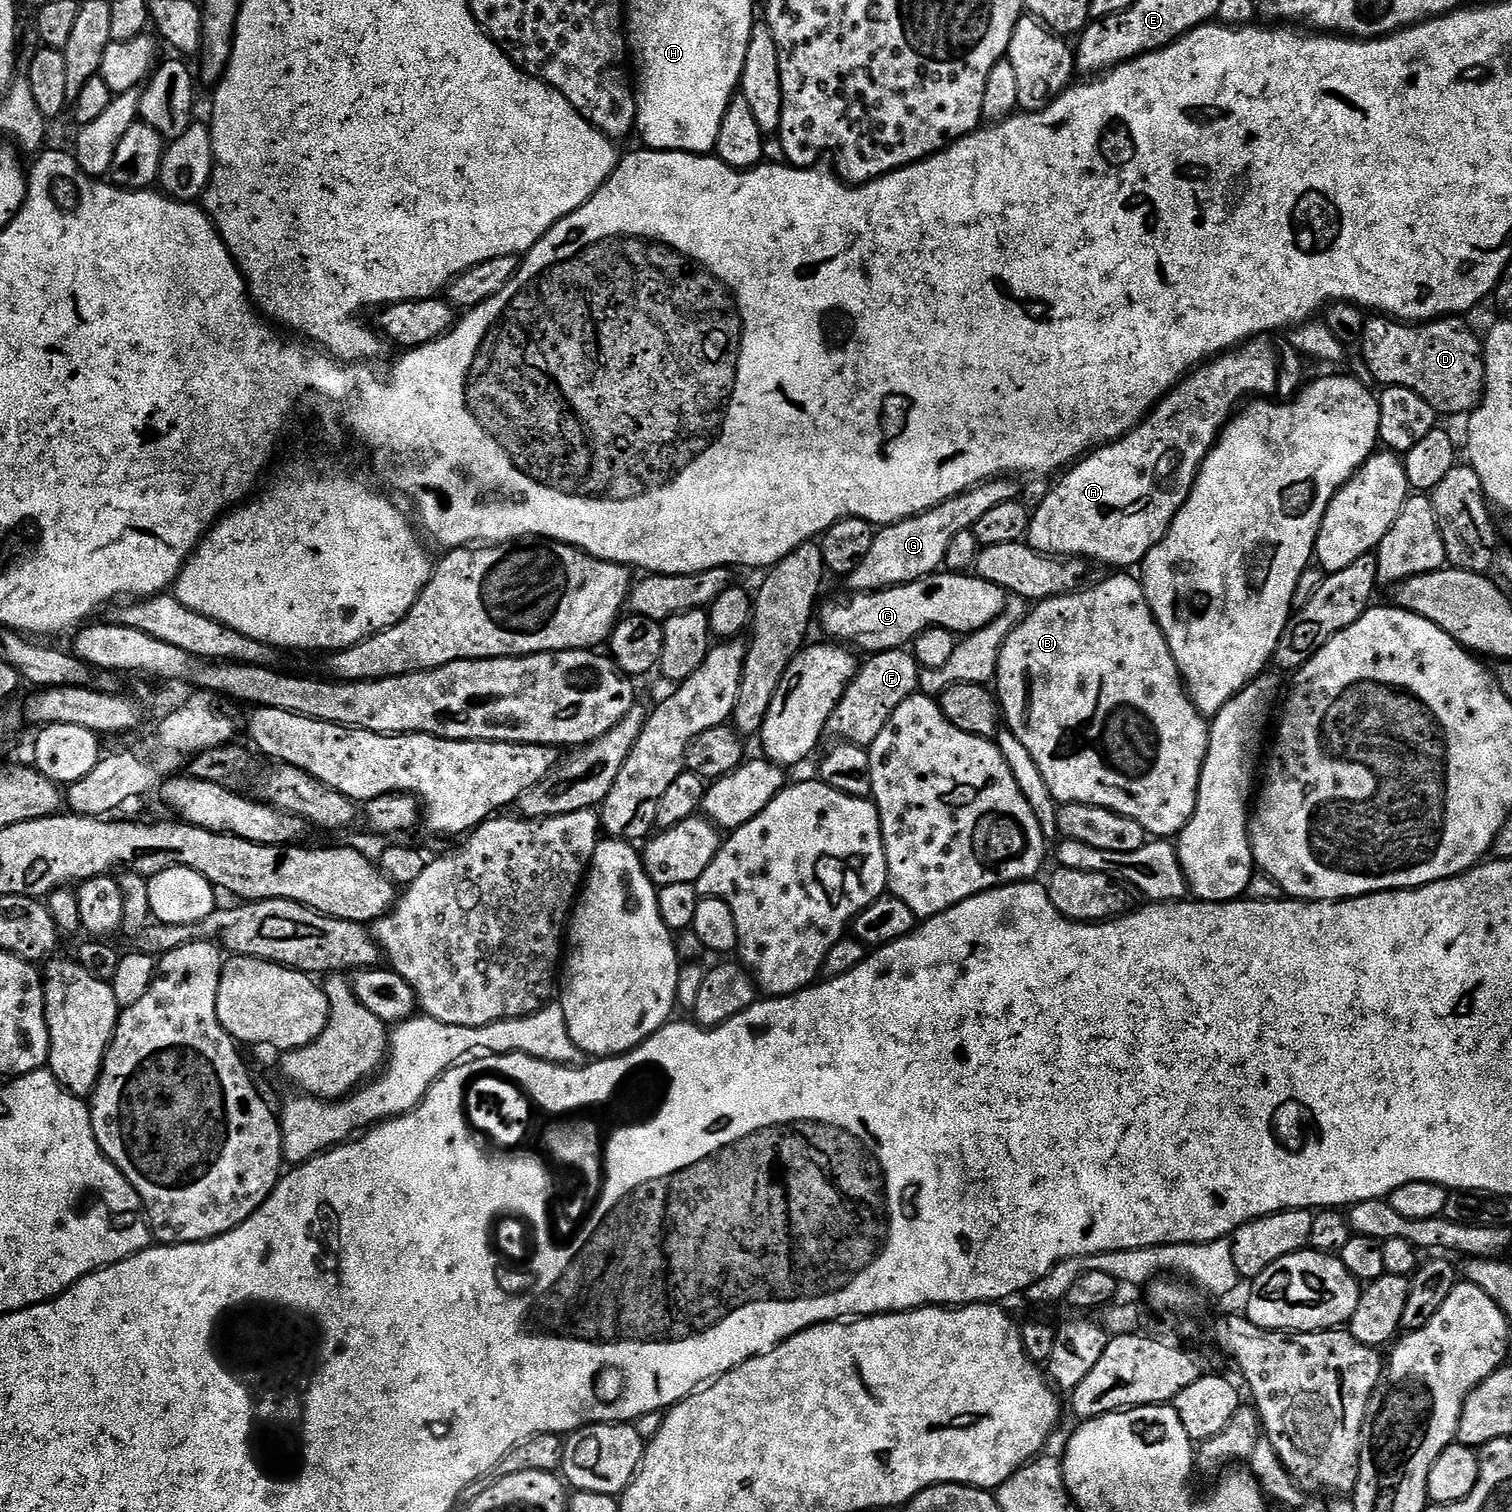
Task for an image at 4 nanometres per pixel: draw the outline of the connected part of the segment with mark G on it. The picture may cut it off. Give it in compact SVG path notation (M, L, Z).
M1012 478L987 480L985 484L969 489L963 495L942 502L937 508L931 508L929 512L881 527L874 538L874 546L870 546L870 554L866 554L858 570L848 575L846 584L856 594L880 592L883 588L897 588L903 584L925 580L927 576L941 571L946 552L950 550L950 544L958 534L970 532L989 510L995 510L1002 506L1002 502L1010 502L1021 495L1016 482Z

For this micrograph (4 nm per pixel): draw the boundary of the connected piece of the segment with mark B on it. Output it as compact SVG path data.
M1112 574L1098 586L1085 592L1075 592L1069 596L1059 596L1041 600L1031 609L1023 623L1010 634L1002 650L994 681L995 691L1002 707L1002 716L1006 721L1007 731L1013 732L1034 754L1034 762L1046 778L1046 786L1060 804L1089 804L1114 810L1123 816L1134 818L1144 827L1145 833L1152 838L1176 838L1187 826L1196 809L1196 799L1200 793L1200 775L1204 760L1208 757L1209 721L1192 704L1180 671L1172 657L1170 646L1164 637L1164 631L1158 626L1154 614L1148 605L1143 583L1132 574Z

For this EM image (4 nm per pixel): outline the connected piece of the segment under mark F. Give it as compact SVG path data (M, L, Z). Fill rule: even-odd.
M904 648L878 652L865 660L868 661L859 665L856 676L846 686L838 706L834 706L826 732L840 742L870 746L890 722L894 710L898 710L906 698L917 695L922 669L911 651Z

